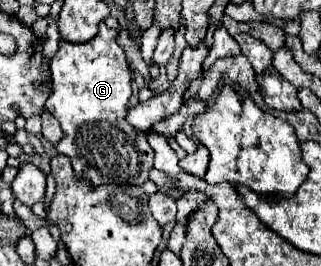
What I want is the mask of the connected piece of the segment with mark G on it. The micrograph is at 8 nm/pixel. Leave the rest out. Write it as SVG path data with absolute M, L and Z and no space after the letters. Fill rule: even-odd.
M101 22L97 36L89 42L73 44L59 40L59 50L51 60L51 96L45 102L45 110L61 122L63 138L55 144L55 148L57 152L71 158L73 170L77 174L85 174L95 186L113 182L143 186L143 182L149 178L149 170L153 168L153 148L149 146L145 134L133 130L125 120L127 100L131 98L131 74L125 52L115 42L115 36L117 32Z

